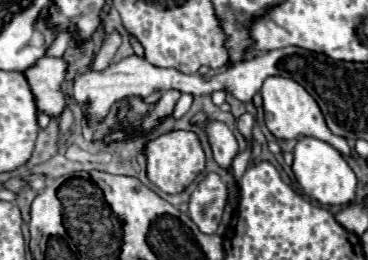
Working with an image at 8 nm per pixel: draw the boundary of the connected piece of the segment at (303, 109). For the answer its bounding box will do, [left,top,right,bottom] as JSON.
[262,76,352,156]

